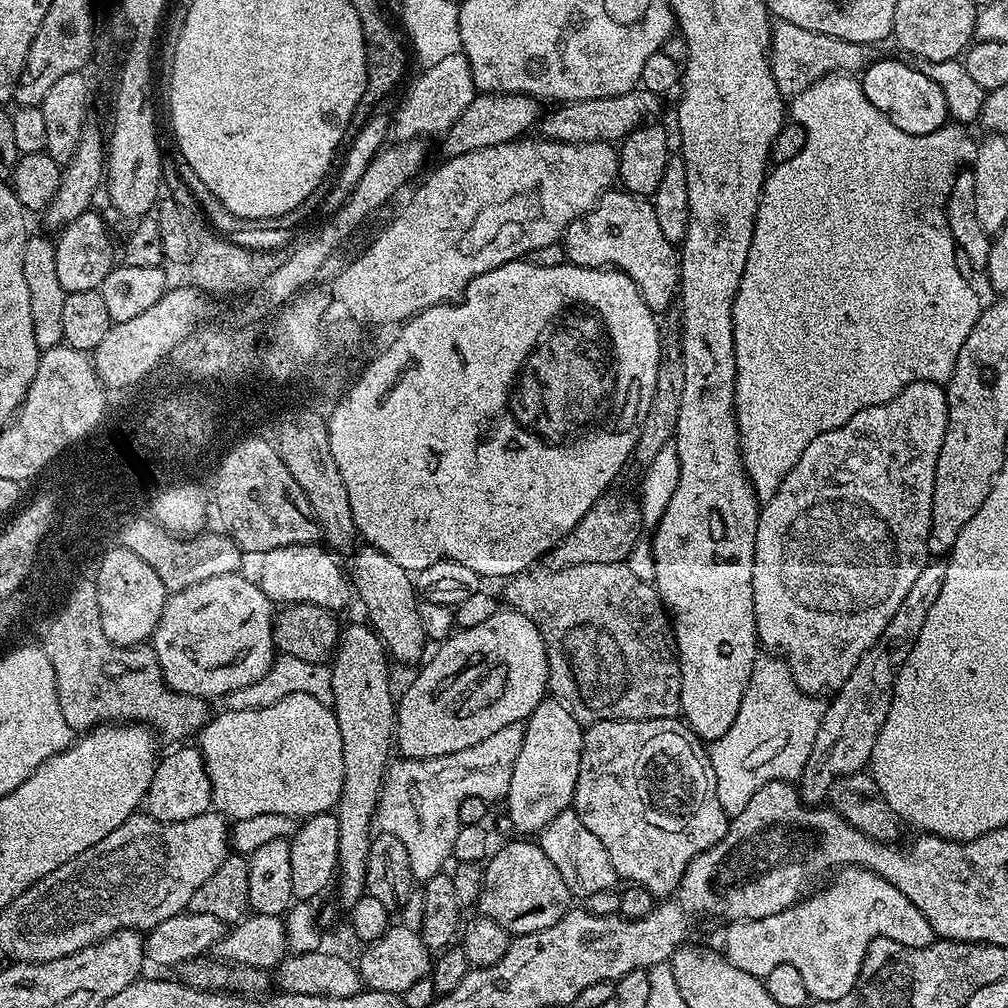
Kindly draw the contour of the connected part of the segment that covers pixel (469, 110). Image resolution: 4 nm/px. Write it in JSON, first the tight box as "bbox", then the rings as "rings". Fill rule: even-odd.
{"bbox":[440,94,542,158],"rings":[[[478,94],[458,114],[458,118],[448,131],[443,133],[440,144],[441,157],[449,158],[470,154],[474,150],[482,150],[490,146],[502,146],[513,143],[525,135],[528,127],[535,125],[542,116],[542,104],[535,96],[519,96],[518,94]]]}

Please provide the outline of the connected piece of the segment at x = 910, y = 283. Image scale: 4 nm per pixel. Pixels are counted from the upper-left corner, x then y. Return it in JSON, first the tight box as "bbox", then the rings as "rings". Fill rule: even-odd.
{"bbox":[732,74,982,502],"rings":[[[852,74],[823,76],[814,86],[802,90],[802,94],[791,101],[790,116],[806,130],[806,146],[802,146],[802,154],[798,154],[798,158],[775,165],[764,177],[764,189],[760,192],[760,205],[754,222],[754,238],[750,242],[750,254],[746,258],[732,307],[740,456],[744,459],[748,481],[756,491],[756,499],[761,502],[776,493],[788,471],[798,462],[802,450],[806,450],[818,434],[850,422],[858,410],[890,402],[890,398],[902,394],[902,390],[914,382],[933,380],[935,384],[943,385],[948,381],[958,362],[958,350],[962,350],[962,342],[970,338],[970,330],[974,330],[974,322],[978,322],[982,311],[979,294],[960,273],[961,261],[947,214],[956,173],[976,162],[978,144],[972,141],[969,129],[965,125],[949,122],[930,134],[906,134],[906,130],[898,130],[898,126],[894,126],[894,122],[890,122],[878,106],[868,101],[863,83]]]}

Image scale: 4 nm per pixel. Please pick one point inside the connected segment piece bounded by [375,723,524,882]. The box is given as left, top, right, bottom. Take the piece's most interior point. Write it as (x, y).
(419, 801)

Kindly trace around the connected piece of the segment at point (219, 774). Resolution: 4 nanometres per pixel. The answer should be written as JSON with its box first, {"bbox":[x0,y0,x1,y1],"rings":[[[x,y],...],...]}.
{"bbox":[198,694,344,821],"rings":[[[290,694],[274,706],[262,706],[261,708],[251,708],[250,710],[234,710],[229,712],[221,710],[220,713],[213,715],[209,719],[208,725],[200,729],[198,733],[198,747],[200,753],[204,755],[204,765],[210,778],[212,787],[212,808],[231,818],[233,821],[242,818],[254,818],[258,814],[270,814],[271,816],[290,816],[293,818],[307,818],[316,816],[319,812],[332,812],[336,803],[340,801],[342,794],[342,782],[344,781],[344,763],[342,762],[342,734],[338,734],[338,722],[336,713],[332,711],[329,705],[318,702],[310,694]]]}

